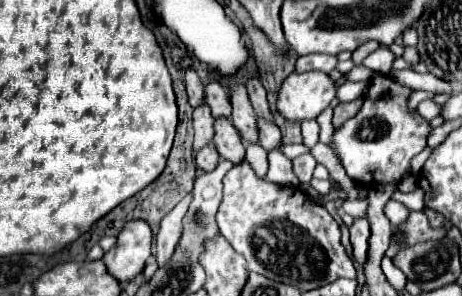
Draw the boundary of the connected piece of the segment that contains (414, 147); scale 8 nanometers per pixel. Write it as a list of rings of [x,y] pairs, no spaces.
[[[390,76],[372,78],[372,86],[364,96],[360,112],[334,132],[334,150],[340,156],[346,174],[354,182],[374,188],[380,184],[400,182],[410,176],[410,162],[426,148],[426,140],[432,132],[426,118],[416,110],[408,110],[408,98],[412,92],[412,88],[398,84]]]

